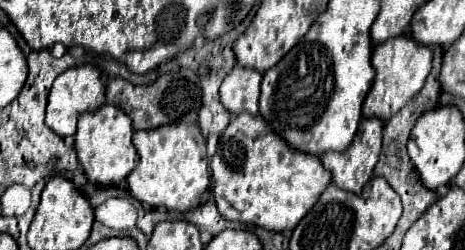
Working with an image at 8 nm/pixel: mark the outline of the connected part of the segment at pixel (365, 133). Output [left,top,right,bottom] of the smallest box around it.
[321,117,383,195]

